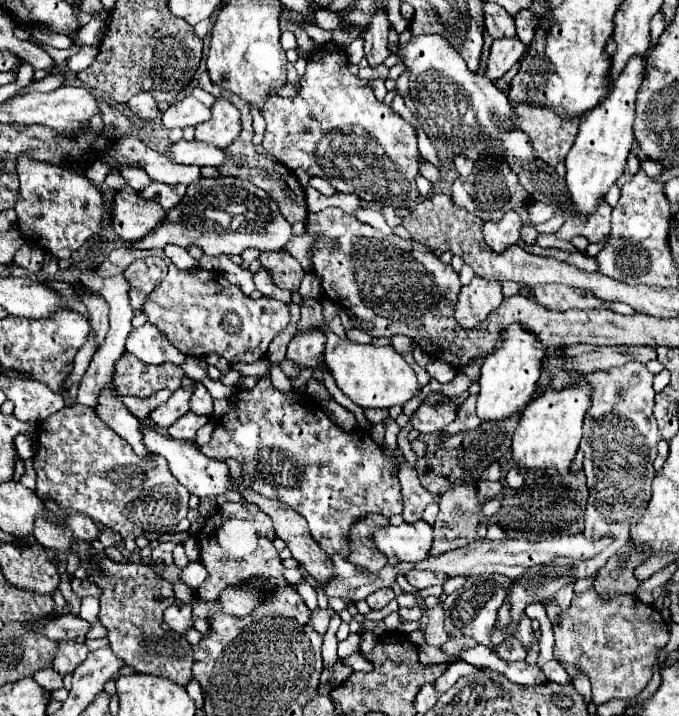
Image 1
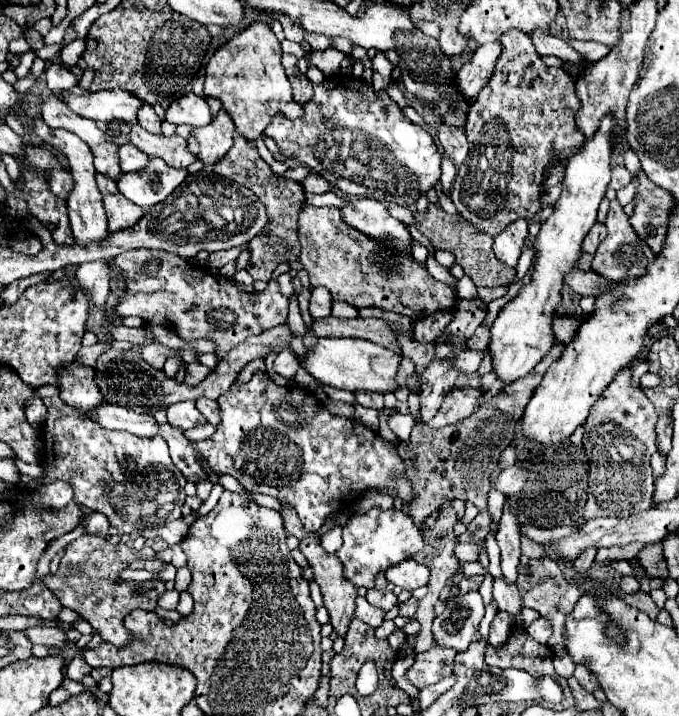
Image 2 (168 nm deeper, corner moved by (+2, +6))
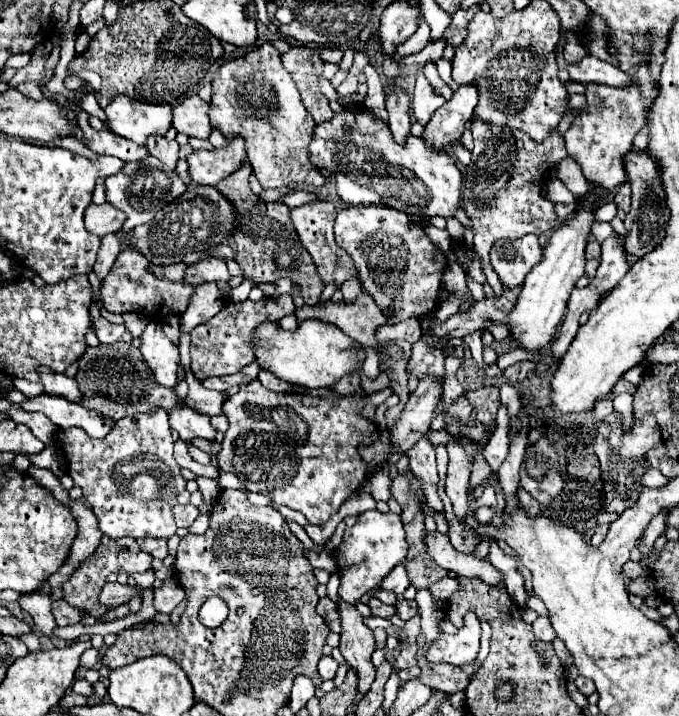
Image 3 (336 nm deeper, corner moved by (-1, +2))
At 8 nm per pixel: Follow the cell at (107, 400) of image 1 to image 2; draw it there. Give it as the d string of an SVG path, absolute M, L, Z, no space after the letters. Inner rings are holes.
M72 363L72 367L64 367L64 371L60 371L60 383L62 401L82 415L90 415L96 407L106 403L100 387L96 385L96 369L92 367Z

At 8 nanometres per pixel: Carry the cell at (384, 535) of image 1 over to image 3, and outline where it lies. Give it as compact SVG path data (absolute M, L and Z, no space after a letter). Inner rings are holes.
M377 509L365 511L359 515L357 523L349 529L345 529L343 543L333 551L339 573L341 573L341 587L339 595L345 603L355 605L363 595L367 595L371 589L379 587L383 575L391 571L391 567L405 561L407 555L407 541L405 531L399 515L395 513L379 513Z

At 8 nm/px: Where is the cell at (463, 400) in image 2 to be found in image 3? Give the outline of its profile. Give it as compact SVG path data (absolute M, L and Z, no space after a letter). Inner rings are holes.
M491 385L491 387L481 387L477 391L469 391L467 399L477 409L477 425L459 427L457 421L451 421L449 431L455 435L463 433L465 437L475 439L475 441L483 441L497 427L495 415L499 409L499 387Z

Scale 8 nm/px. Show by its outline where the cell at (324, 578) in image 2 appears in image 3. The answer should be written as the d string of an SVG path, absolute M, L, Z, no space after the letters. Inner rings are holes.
M339 603L339 615L341 615L341 653L345 661L351 665L351 669L357 671L357 691L361 695L369 693L373 681L375 681L375 665L371 661L371 655L375 651L375 637L369 627L363 625L361 613L355 609L355 605Z

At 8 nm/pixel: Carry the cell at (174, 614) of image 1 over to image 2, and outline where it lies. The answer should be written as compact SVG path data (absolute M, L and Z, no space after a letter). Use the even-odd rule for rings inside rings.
M174 589L174 591L166 591L160 599L158 599L158 605L162 609L176 609L180 603L180 593Z

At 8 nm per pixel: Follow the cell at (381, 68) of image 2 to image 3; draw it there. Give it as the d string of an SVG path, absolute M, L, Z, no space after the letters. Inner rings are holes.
M393 87L387 93L387 111L389 111L389 129L393 139L399 145L405 145L411 133L411 119L409 119L409 95L401 87Z

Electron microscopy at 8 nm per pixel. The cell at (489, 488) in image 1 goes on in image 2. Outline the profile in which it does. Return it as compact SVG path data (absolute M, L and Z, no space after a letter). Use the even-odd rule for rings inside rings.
M512 465L504 471L500 471L500 475L494 479L492 487L502 491L504 495L512 495L512 493L518 493L526 483L526 469L520 467L520 465Z

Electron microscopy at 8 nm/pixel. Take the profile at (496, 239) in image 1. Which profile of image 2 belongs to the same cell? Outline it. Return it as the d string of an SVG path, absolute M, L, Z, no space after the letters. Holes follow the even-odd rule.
M526 219L512 221L504 231L500 231L500 235L494 237L494 245L492 245L494 255L502 263L514 267L518 257L520 257L520 249L524 245L526 237L528 237L528 223L526 223Z

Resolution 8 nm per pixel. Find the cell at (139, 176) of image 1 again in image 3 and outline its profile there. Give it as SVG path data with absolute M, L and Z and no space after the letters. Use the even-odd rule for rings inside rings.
M21 83L21 85L17 85L17 89L19 89L25 97L43 99L43 91L41 91L41 87L39 87L37 83Z

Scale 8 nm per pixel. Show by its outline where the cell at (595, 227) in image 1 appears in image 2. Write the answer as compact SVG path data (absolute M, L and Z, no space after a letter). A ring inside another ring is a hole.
M596 221L596 223L594 223L594 227L588 231L588 235L584 237L582 251L586 251L586 253L592 253L592 255L594 255L596 247L602 243L604 235L606 235L606 225L604 225L604 223L600 223L600 221Z

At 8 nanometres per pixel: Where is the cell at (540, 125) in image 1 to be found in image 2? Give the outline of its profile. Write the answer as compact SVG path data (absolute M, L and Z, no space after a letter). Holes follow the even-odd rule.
M516 29L504 31L500 43L502 57L496 65L494 77L488 87L480 91L476 103L470 107L466 121L470 151L460 165L450 189L450 197L458 213L464 215L464 219L468 219L470 223L476 223L478 231L484 231L490 237L498 235L510 221L516 221L520 217L534 219L534 215L542 209L538 197L544 191L542 183L546 169L558 161L572 157L584 143L584 135L576 127L576 113L582 103L576 97L574 81L568 79L568 75L564 75L564 71L560 69L548 69L540 55L534 51L526 33Z

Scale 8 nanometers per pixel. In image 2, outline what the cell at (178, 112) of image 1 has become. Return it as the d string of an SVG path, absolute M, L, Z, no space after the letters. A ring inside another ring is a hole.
M190 91L180 99L176 99L174 103L170 103L170 107L166 109L166 121L176 125L186 123L192 127L202 127L212 121L212 113L208 109L206 99Z

